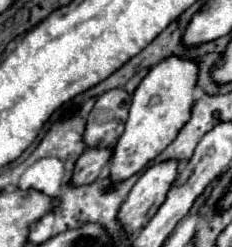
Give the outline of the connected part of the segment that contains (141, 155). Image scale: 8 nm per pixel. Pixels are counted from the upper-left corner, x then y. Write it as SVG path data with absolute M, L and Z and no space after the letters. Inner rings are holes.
M169 57L163 63L149 69L145 79L139 83L139 87L133 93L125 133L119 137L119 141L113 147L111 165L109 165L111 185L107 187L107 191L111 191L117 183L129 179L131 175L139 173L177 137L181 127L191 117L195 75L197 75L195 63L179 57Z

